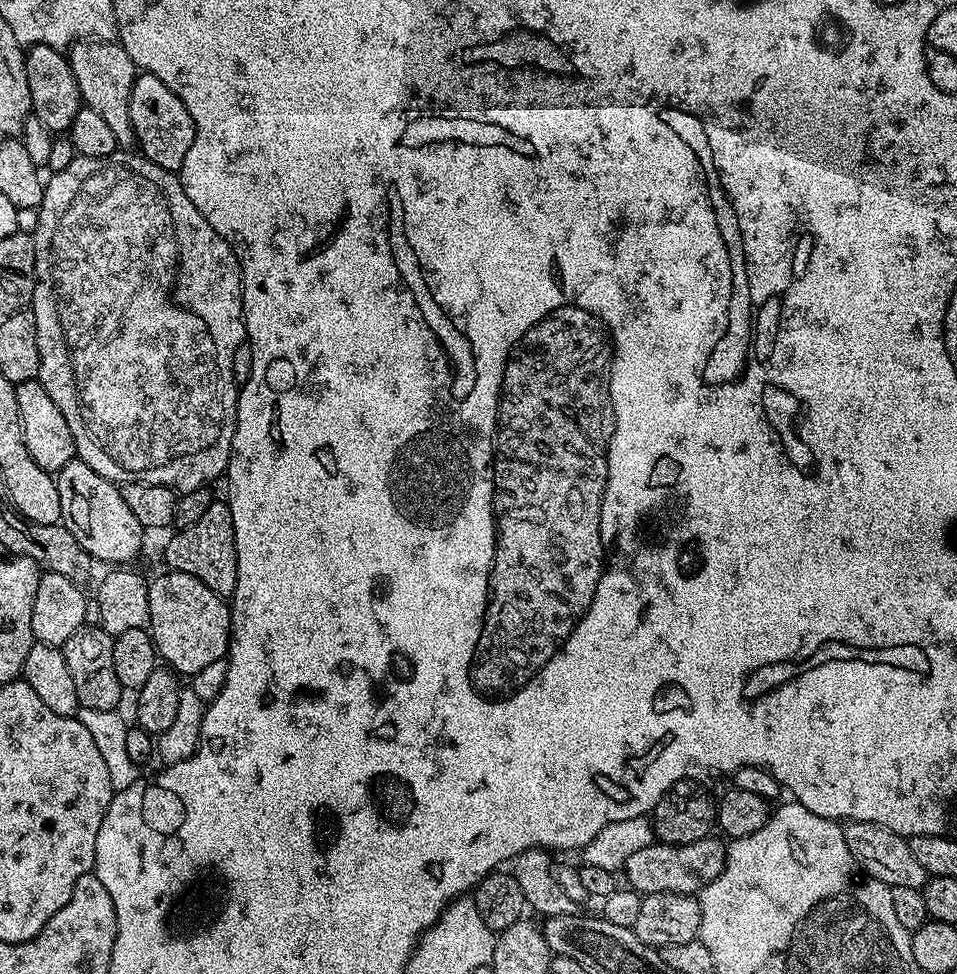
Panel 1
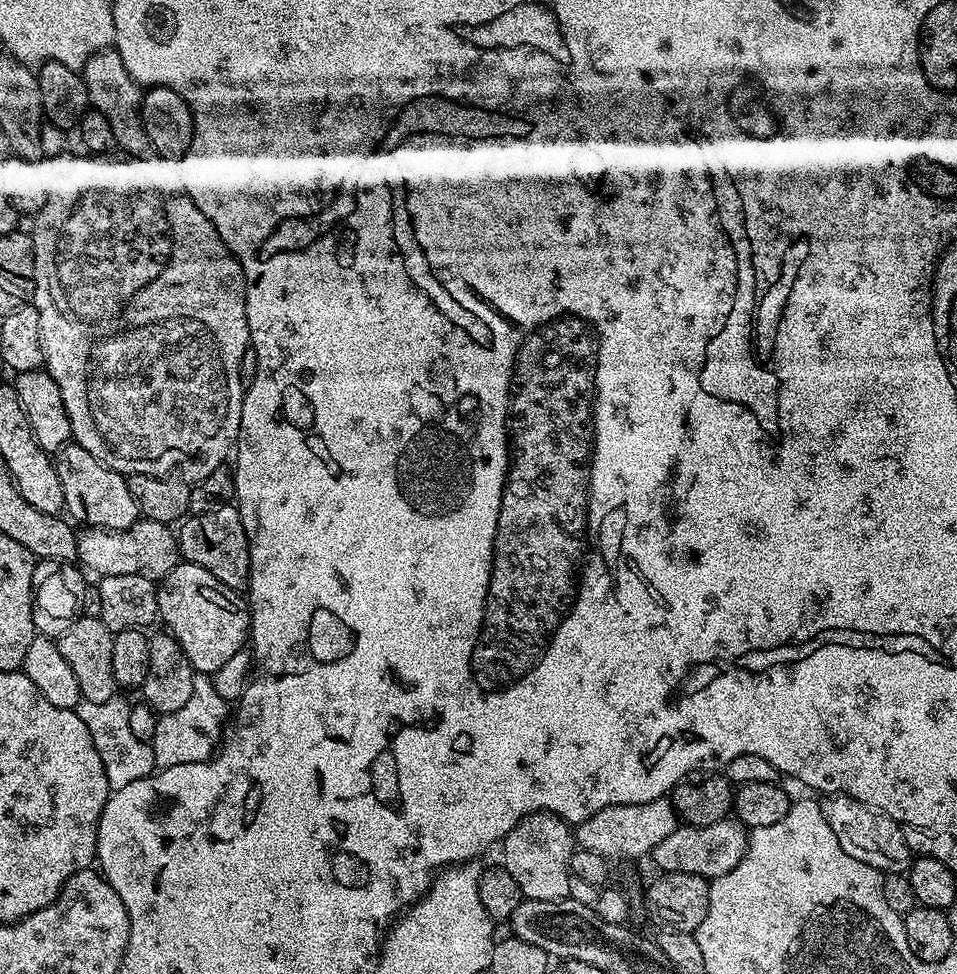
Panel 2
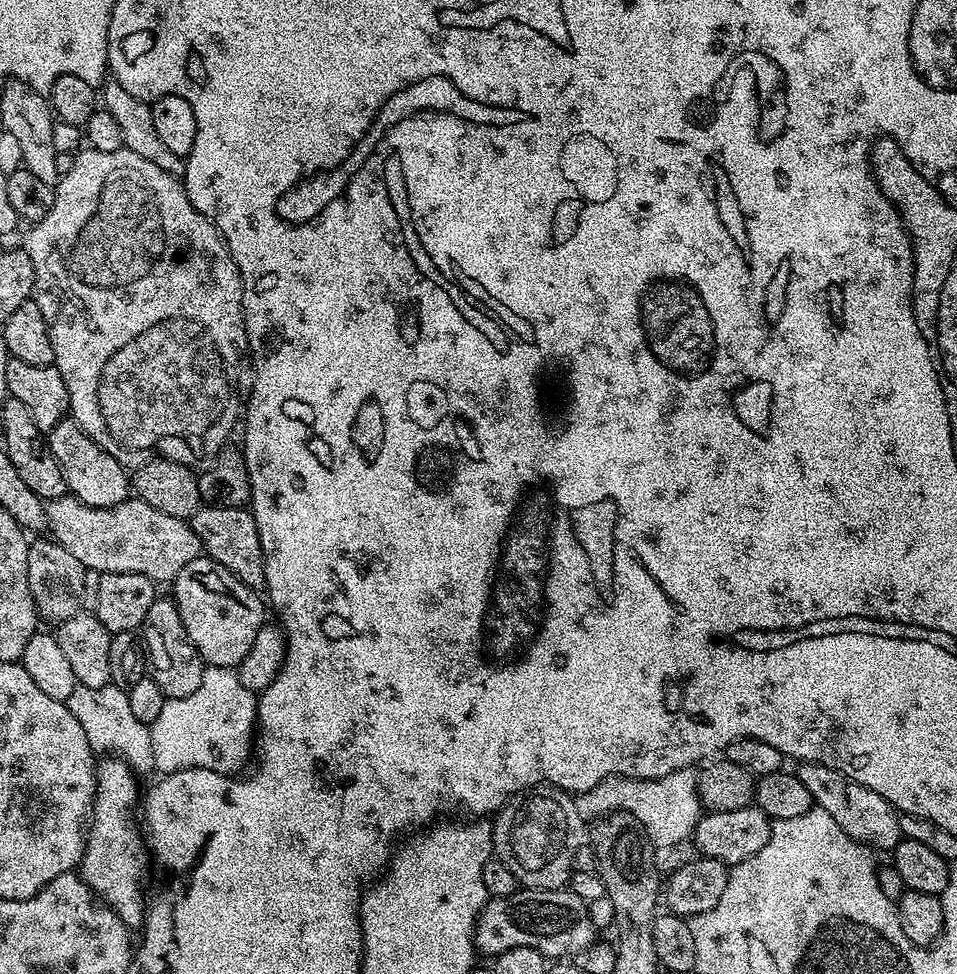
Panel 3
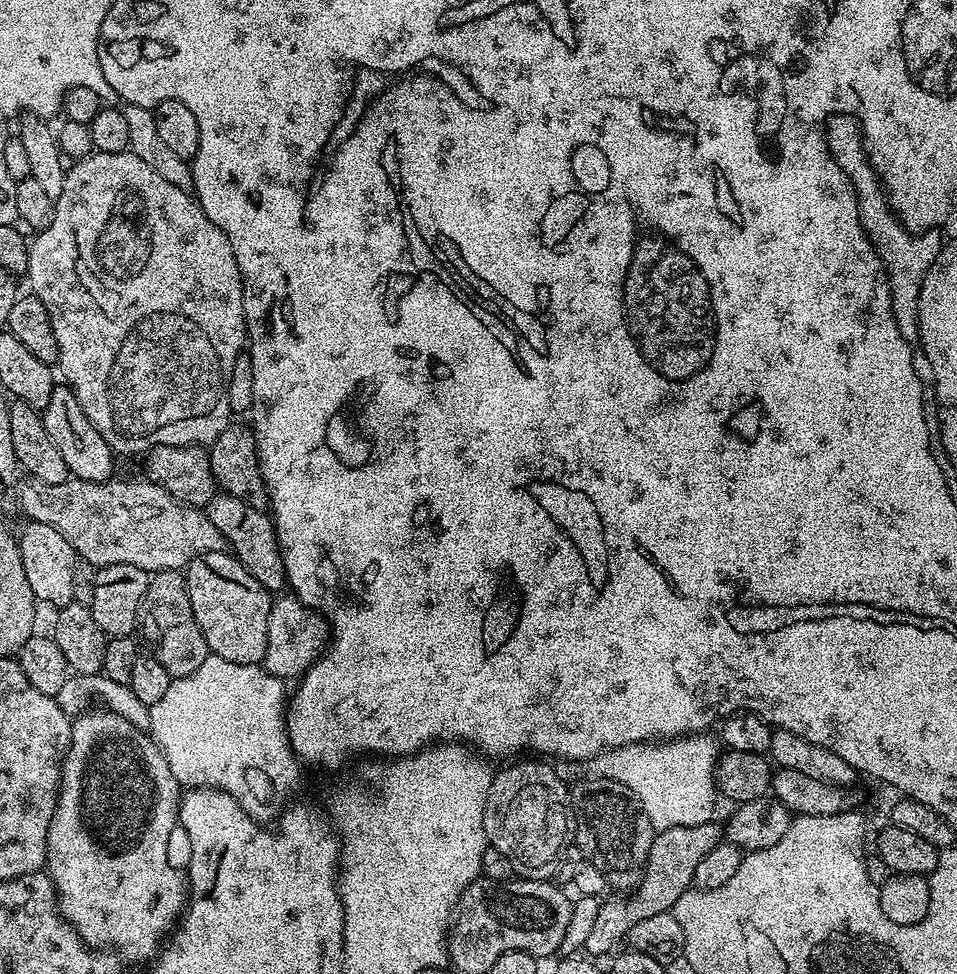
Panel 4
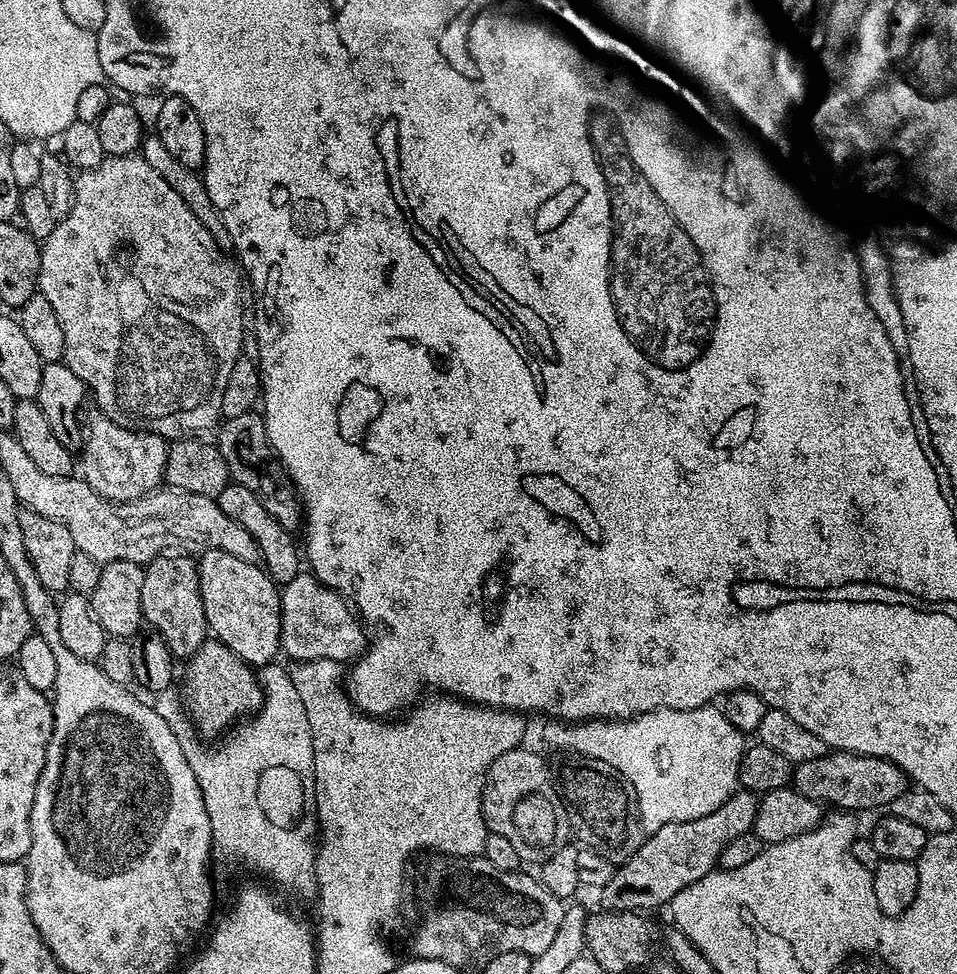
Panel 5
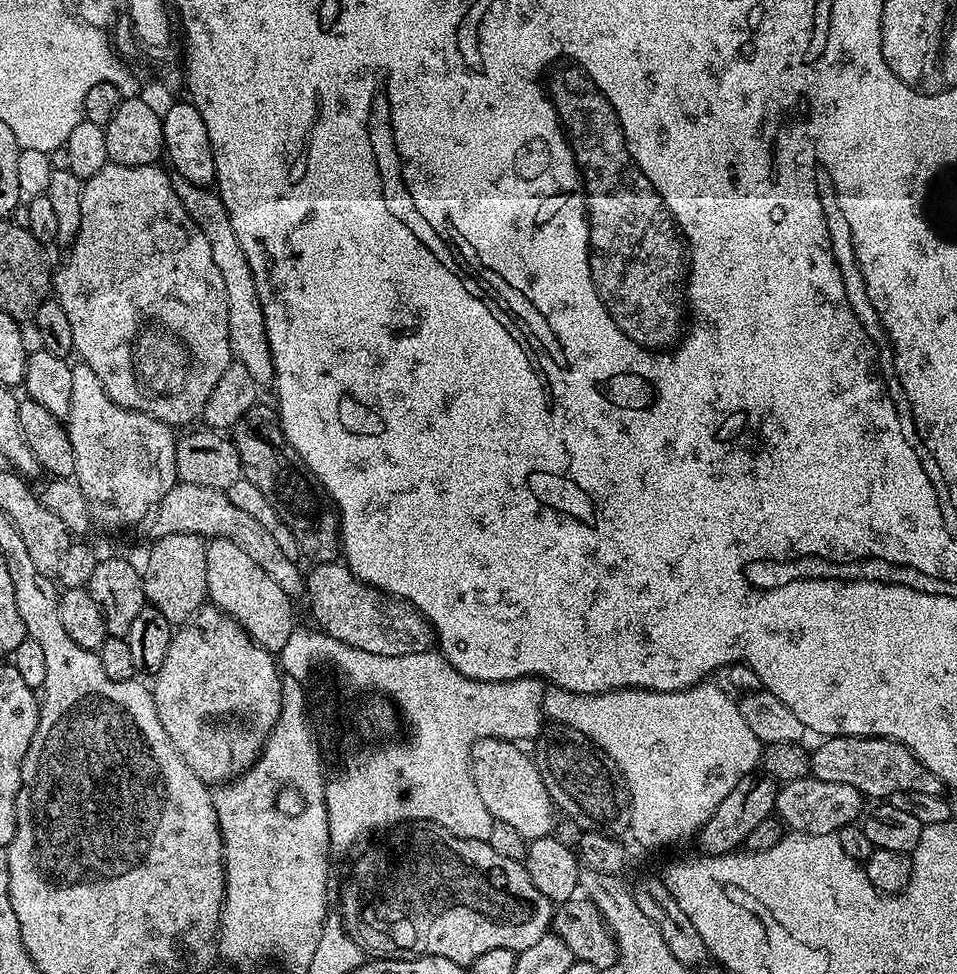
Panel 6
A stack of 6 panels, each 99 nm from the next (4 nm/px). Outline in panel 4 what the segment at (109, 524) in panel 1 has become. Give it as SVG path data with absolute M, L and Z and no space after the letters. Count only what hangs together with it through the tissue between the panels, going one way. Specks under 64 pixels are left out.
M60 382L50 394L50 402L42 409L46 434L50 434L50 442L58 446L58 454L62 454L69 473L75 479L89 480L95 484L103 484L113 479L112 459L114 453L112 447L94 430L92 423L86 418L82 406L78 406L78 398L72 387Z

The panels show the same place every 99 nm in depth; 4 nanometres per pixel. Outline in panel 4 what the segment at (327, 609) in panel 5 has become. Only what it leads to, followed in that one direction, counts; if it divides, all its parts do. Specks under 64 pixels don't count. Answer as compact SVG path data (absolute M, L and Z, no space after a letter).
M280 594L273 599L266 626L266 654L262 661L267 672L285 682L291 681L291 676L303 677L310 665L320 659L329 644L328 621L319 612L312 611L291 594Z

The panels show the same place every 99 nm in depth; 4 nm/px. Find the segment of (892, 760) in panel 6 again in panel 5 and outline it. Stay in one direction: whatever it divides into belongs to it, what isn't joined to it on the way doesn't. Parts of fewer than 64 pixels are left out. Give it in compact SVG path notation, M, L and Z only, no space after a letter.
M830 750L822 758L795 765L792 769L791 787L806 798L817 800L823 805L833 804L836 807L833 809L861 814L867 808L887 809L894 798L898 798L898 794L908 791L910 781L907 774L889 760Z

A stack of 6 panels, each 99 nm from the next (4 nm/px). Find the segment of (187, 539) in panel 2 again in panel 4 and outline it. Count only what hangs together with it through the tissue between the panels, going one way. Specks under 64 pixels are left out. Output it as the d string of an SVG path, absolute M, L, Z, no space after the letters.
M223 494L213 496L212 501L203 505L202 510L210 518L210 522L214 522L214 527L218 534L222 534L225 545L232 555L242 562L242 566L246 566L248 573L258 578L258 582L266 591L273 594L283 593L288 579L278 546L276 525L273 524L271 515L263 508L255 508L242 502L242 498Z

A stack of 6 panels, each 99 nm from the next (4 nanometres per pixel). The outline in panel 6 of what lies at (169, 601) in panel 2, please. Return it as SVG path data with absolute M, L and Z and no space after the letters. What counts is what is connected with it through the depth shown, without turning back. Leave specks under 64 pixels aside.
M215 538L209 539L207 545L208 600L239 622L256 644L262 645L267 652L279 654L298 624L292 617L293 597L288 596L286 590L282 590L282 586L278 586L278 582L274 582L274 578L270 578L270 574L266 574L250 554L246 554L246 550L242 550L242 546Z

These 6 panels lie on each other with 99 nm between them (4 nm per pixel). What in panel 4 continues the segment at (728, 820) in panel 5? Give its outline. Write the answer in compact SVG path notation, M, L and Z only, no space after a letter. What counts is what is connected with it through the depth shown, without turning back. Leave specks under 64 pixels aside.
M716 822L659 829L652 837L650 854L644 863L640 885L629 895L632 896L629 900L624 897L627 895L612 894L601 903L598 919L586 937L583 951L592 958L604 955L607 957L613 951L611 948L623 936L625 939L639 920L650 918L654 914L672 912L678 898L682 898L682 894L686 894L693 887L692 875L698 862L702 862L702 858L706 858L706 854L710 854L710 850L714 850L714 846L720 843L722 843L722 828L721 825L719 828Z

